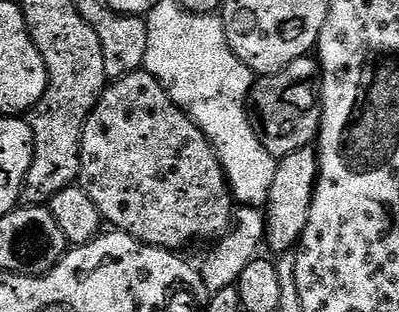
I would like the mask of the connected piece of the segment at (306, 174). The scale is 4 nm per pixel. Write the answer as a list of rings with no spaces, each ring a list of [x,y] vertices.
[[[313,146],[304,149],[296,149],[296,153],[288,153],[281,156],[277,160],[278,168],[273,178],[271,192],[264,204],[264,214],[266,218],[266,236],[265,246],[271,247],[276,254],[282,255],[293,252],[298,246],[298,239],[304,233],[304,229],[308,225],[308,209],[312,205],[312,197],[314,196],[314,185],[318,180],[318,153]]]

